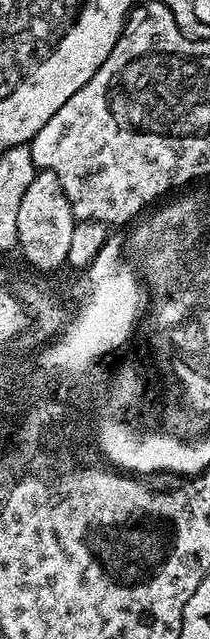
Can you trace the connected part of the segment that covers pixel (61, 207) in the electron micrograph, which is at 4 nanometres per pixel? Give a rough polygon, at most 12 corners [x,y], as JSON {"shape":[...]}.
{"shape":[[38,171],[17,211],[17,248],[63,268],[75,223],[56,174]]}

